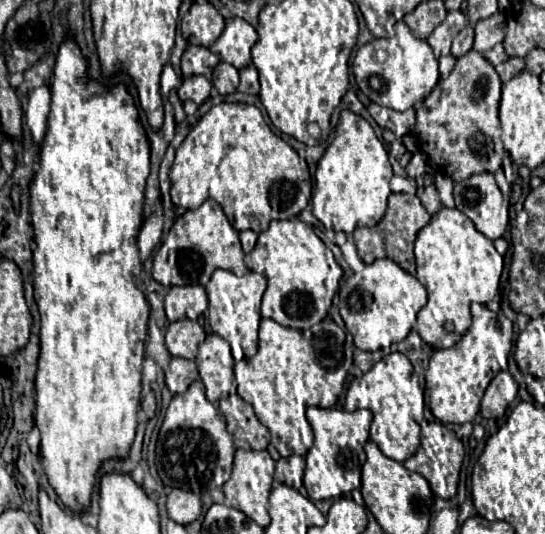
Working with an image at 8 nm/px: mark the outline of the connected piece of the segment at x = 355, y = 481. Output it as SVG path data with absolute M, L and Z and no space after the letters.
M309 408L307 420L313 428L315 442L307 454L307 468L303 484L311 500L339 498L361 486L361 464L365 462L363 446L369 440L369 426L373 415L367 410L345 412L335 408Z

